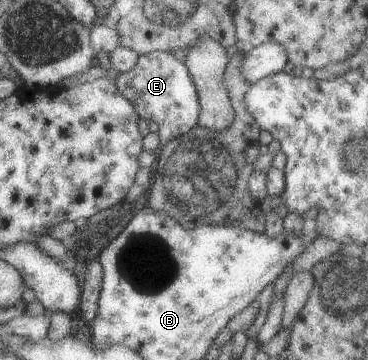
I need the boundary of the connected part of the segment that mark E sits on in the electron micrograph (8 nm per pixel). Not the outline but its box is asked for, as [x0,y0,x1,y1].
[115,52,199,147]

